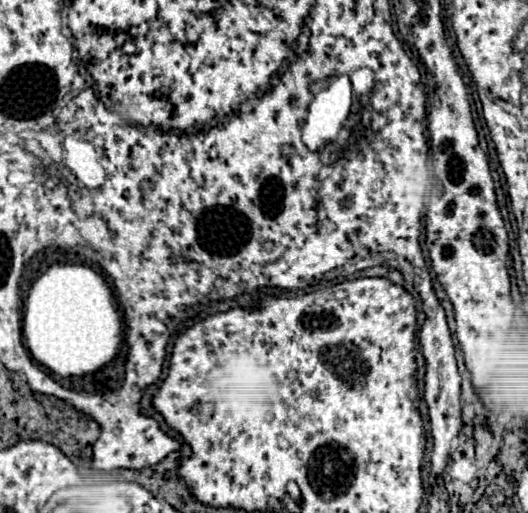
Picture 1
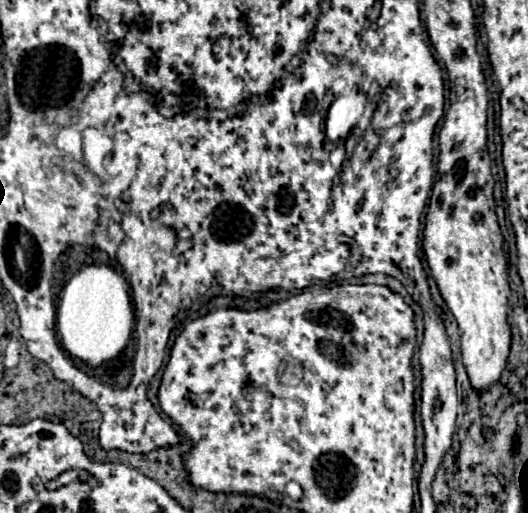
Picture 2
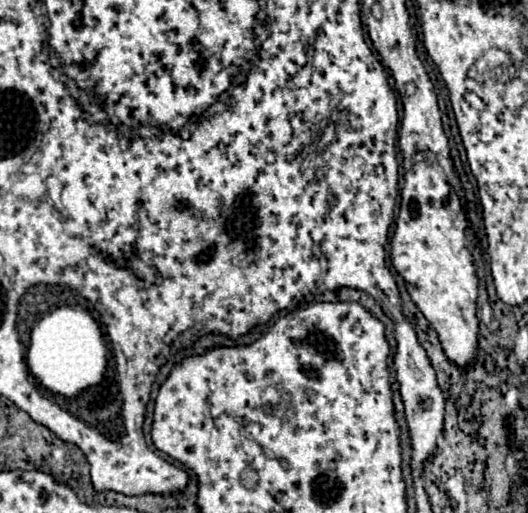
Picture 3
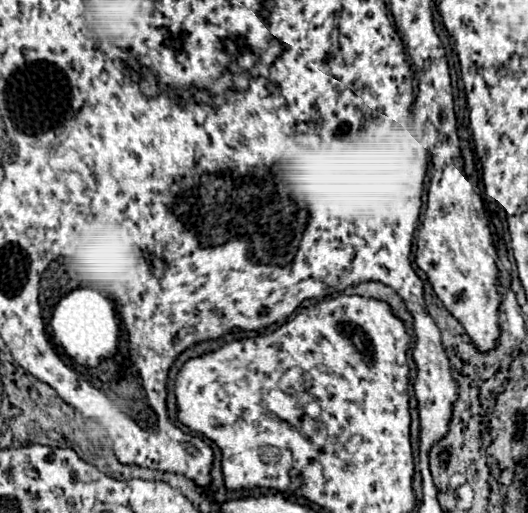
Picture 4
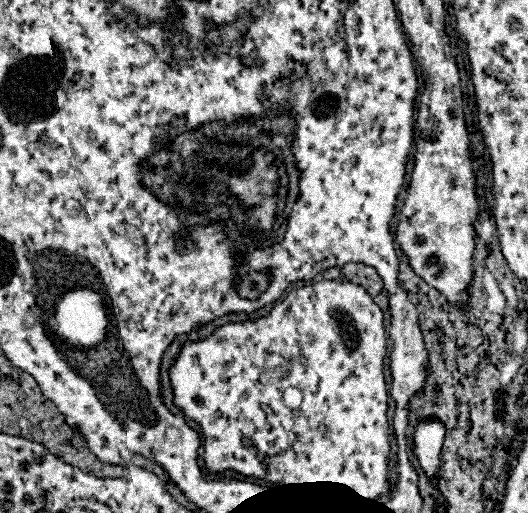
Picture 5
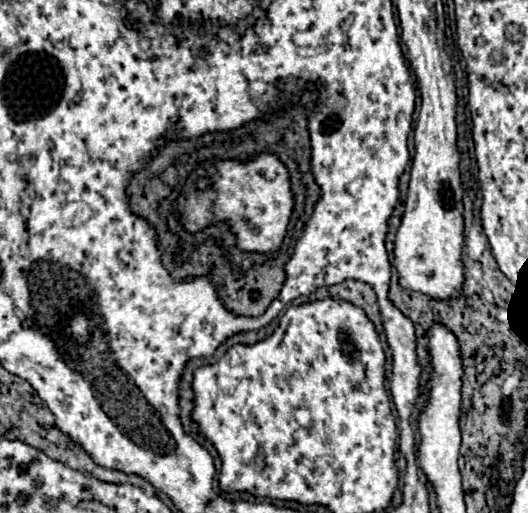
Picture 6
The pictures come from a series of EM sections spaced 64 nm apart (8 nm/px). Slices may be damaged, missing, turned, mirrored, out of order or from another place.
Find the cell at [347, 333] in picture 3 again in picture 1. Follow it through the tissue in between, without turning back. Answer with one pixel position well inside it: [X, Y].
[324, 393]

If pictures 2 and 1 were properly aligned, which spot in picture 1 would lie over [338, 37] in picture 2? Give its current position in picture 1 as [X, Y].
[320, 36]

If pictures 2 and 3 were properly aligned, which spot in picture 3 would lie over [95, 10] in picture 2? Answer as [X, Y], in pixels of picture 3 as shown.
[42, 53]

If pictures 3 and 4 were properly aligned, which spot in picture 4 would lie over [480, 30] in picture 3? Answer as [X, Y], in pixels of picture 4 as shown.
[496, 3]

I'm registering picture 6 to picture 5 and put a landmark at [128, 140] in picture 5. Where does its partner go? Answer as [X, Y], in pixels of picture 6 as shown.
[129, 160]

